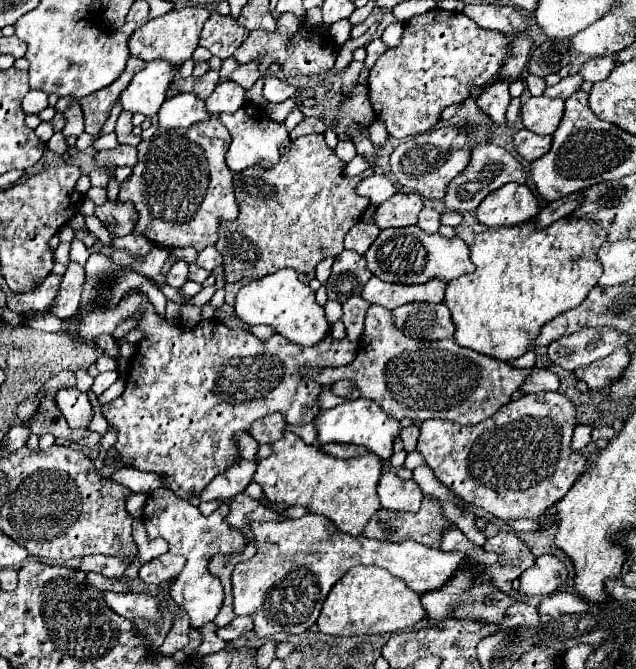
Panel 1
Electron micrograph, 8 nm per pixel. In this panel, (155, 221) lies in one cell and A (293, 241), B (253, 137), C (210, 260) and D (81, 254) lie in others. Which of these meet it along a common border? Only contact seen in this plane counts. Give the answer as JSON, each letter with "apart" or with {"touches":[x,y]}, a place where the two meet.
{"A":{"touches":[237,207]},"B":{"touches":[230,143]},"C":{"touches":[206,246]},"D":"apart"}

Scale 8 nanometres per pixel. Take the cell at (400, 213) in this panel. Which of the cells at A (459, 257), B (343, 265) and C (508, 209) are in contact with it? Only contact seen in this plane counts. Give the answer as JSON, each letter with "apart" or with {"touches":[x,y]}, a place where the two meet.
{"A":{"touches":[399,226]},"B":"apart","C":"apart"}

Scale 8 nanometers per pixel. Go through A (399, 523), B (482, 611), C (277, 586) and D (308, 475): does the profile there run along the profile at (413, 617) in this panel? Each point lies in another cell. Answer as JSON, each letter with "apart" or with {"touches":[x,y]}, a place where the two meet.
{"A":"apart","B":{"touches":[423,606]},"C":{"touches":[366,565]},"D":"apart"}

